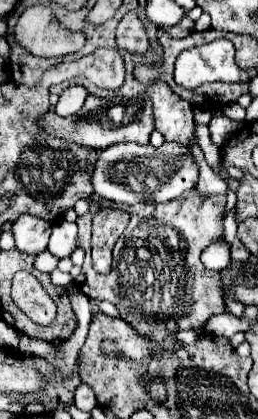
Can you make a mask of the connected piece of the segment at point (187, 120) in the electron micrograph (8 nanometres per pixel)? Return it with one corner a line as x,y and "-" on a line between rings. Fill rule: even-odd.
122,51
122,55
124,55
124,63
126,63
126,85
117,91
108,92
88,82
87,79
83,79
83,85
85,85
89,93
106,99
110,99
116,95
124,99
148,95
150,101
152,101
152,105
154,105
154,107
152,107
152,115
154,115
154,127
156,127
156,131
160,131
166,141
176,141
176,143
180,143
180,145
194,145
194,135
192,135
192,129
194,129
192,105
190,105
188,101
180,99
180,97
166,85
166,81
162,81
162,79
156,79
156,83
142,83
140,79
136,79
136,77
134,77
134,67
136,67
138,63
144,63
144,61
140,59
140,55
132,55
132,53
128,53
128,51

